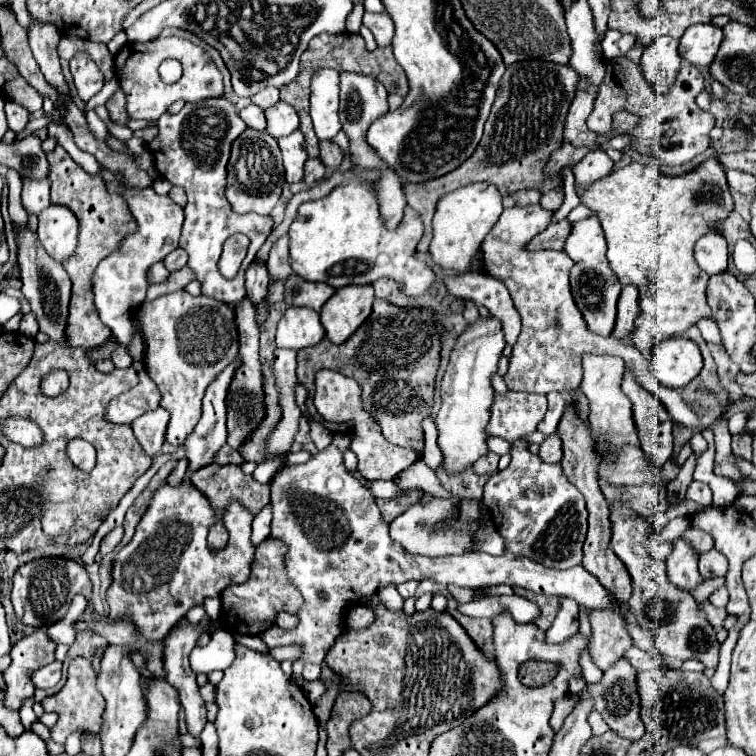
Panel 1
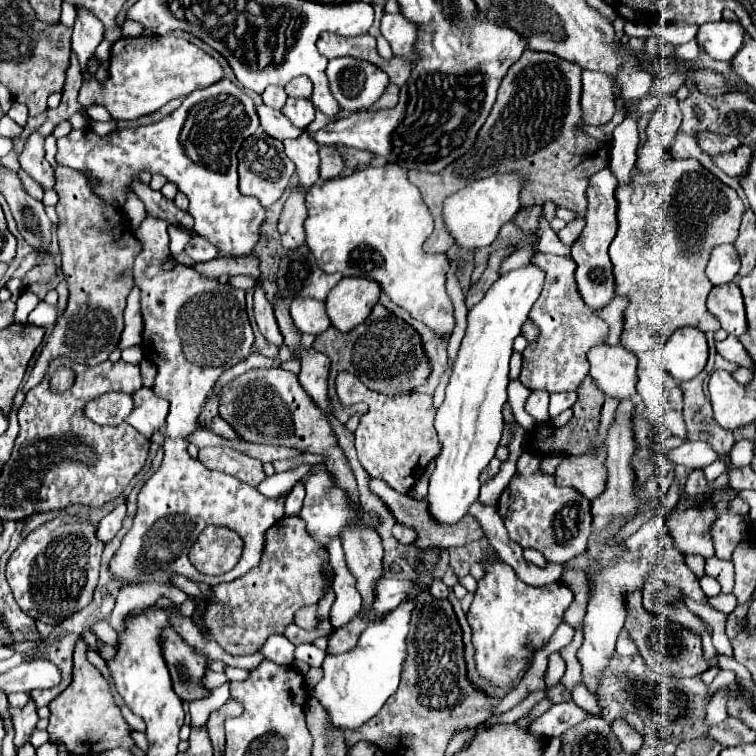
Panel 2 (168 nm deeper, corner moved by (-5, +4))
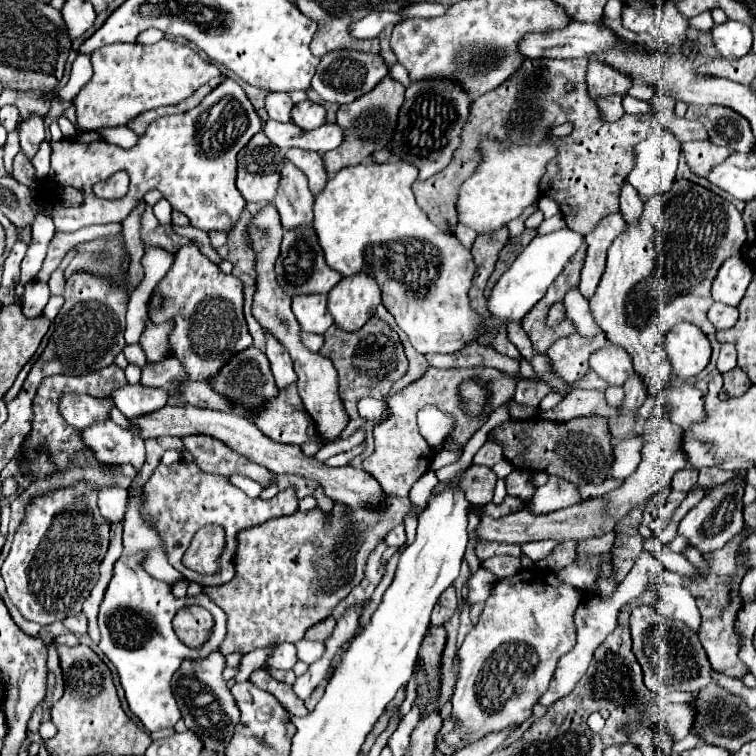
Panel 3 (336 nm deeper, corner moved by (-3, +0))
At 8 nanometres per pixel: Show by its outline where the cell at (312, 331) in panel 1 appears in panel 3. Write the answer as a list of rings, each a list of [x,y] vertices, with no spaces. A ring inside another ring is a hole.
[[[310,294],[310,296],[294,296],[292,312],[298,318],[304,332],[324,334],[332,326],[332,316],[326,308],[326,294]]]

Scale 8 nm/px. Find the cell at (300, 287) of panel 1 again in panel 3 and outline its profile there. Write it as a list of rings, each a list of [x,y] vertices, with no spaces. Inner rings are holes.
[[[312,224],[300,226],[298,230],[284,232],[282,252],[276,262],[276,274],[278,274],[278,284],[286,290],[288,296],[326,294],[342,280],[342,274],[338,274],[336,270],[330,270],[330,266],[326,266],[322,246],[318,246],[318,236],[314,234]]]

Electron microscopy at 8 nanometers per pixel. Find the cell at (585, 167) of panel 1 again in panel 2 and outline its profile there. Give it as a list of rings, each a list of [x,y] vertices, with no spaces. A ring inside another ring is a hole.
[[[608,166],[604,170],[598,170],[596,174],[592,174],[592,180],[588,180],[588,194],[586,194],[586,198],[588,198],[588,210],[584,216],[586,226],[580,232],[580,238],[572,244],[572,258],[578,264],[578,268],[576,268],[578,292],[594,312],[600,312],[616,296],[612,262],[608,258],[608,246],[614,240],[614,234],[618,228],[616,226],[616,200],[614,200],[616,186],[618,186],[618,180]]]

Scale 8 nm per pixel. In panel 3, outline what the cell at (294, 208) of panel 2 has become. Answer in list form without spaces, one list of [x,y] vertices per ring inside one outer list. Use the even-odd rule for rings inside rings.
[[[284,158],[284,168],[280,172],[280,188],[274,200],[274,206],[280,212],[282,226],[286,230],[308,226],[312,222],[312,204],[314,194],[308,188],[306,176]]]

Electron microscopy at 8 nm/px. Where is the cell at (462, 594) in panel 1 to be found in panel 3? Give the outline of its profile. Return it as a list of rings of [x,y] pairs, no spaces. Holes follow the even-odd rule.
[[[492,556],[492,558],[484,560],[480,566],[492,570],[498,578],[508,578],[522,570],[520,558],[514,558],[514,556]]]

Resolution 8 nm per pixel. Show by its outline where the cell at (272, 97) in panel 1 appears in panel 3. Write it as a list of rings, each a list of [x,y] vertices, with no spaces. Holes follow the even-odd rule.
[[[272,92],[266,96],[266,112],[272,120],[278,122],[290,122],[290,110],[292,110],[294,102],[290,100],[290,96],[286,92]]]

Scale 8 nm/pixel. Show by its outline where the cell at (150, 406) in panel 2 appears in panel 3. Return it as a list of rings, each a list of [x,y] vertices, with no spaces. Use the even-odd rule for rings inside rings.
[[[126,384],[114,390],[112,400],[122,410],[126,418],[148,414],[152,410],[160,410],[168,402],[168,394],[164,388],[146,388],[142,384]]]

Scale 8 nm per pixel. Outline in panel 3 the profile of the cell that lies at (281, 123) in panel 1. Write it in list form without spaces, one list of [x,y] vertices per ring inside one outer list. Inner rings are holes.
[[[304,100],[292,108],[292,122],[302,130],[314,130],[326,122],[326,110],[322,104]]]

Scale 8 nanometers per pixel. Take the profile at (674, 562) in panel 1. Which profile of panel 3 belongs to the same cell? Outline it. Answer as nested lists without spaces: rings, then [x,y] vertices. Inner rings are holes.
[[[728,480],[724,484],[712,486],[706,492],[706,496],[684,516],[684,520],[680,522],[678,534],[684,536],[688,540],[688,544],[698,548],[700,552],[714,552],[714,550],[722,548],[734,534],[738,534],[744,528],[744,520],[742,520],[744,484],[746,482]]]

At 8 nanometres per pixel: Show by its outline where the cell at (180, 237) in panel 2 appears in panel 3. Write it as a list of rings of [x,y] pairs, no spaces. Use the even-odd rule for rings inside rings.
[[[162,198],[158,204],[154,204],[154,214],[162,224],[170,224],[170,214],[172,214],[172,206]]]

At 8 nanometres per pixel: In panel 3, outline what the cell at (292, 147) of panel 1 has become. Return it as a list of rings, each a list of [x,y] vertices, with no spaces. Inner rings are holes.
[[[290,148],[290,150],[286,150],[286,158],[290,158],[308,176],[310,190],[314,192],[314,196],[318,196],[324,190],[326,180],[328,180],[322,156],[318,152],[310,152],[310,150],[302,150],[302,148]]]

